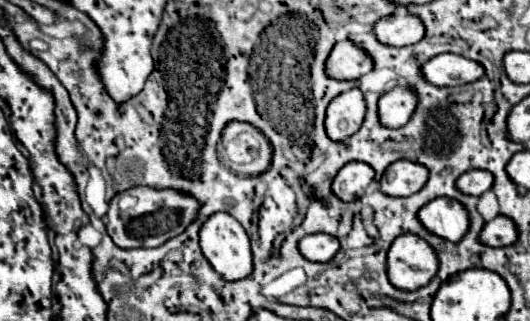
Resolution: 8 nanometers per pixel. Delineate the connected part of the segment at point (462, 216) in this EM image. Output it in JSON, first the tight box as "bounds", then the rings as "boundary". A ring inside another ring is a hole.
{"bounds":[418,197,470,243],"boundary":[[[438,197],[424,205],[418,211],[418,219],[430,233],[454,243],[466,235],[470,225],[468,209],[464,209],[460,201],[452,201],[450,197]]]}

